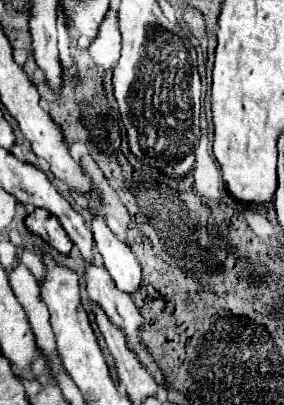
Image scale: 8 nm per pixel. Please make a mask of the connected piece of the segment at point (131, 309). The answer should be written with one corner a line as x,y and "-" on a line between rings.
97,259
95,263
87,263
85,265
85,285
87,285
87,293
89,299
97,305
103,307
103,311
107,313
107,317
123,327
123,331
127,333
129,339
129,347
137,353
139,361
149,367
153,371
153,377
159,385
165,385
163,375
159,373
157,365
153,363
153,359
149,357
149,353
143,349
139,337
137,337
137,329
141,325
141,313
135,307
135,303
131,301
131,295
119,291
113,283
113,279
109,277
107,269
103,267
101,259

